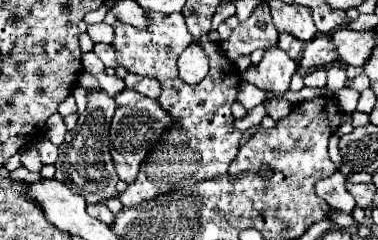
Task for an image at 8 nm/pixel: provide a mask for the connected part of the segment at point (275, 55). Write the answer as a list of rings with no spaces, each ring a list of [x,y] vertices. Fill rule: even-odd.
[[[270,47],[264,51],[264,57],[256,67],[246,69],[244,79],[264,91],[280,95],[288,91],[288,83],[296,73],[296,69],[298,69],[296,61],[290,59],[286,51],[282,51],[280,47]]]

